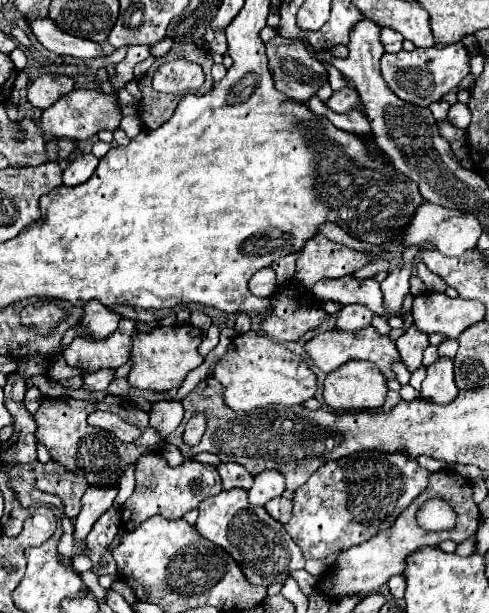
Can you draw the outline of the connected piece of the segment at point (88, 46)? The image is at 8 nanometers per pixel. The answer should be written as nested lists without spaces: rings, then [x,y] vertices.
[[[50,16],[36,18],[30,22],[32,34],[38,42],[56,56],[72,56],[72,58],[98,58],[102,56],[100,44],[94,44],[86,38],[78,38],[60,30]]]

